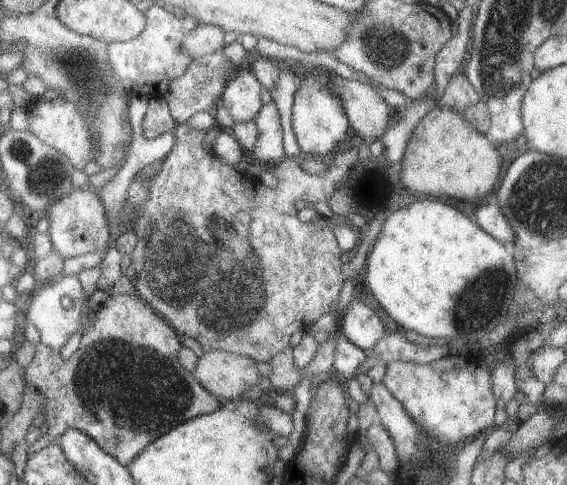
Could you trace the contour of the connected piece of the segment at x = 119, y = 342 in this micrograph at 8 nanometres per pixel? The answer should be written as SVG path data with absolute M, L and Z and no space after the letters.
M111 294L101 304L82 332L79 346L68 359L63 360L57 351L37 344L31 362L22 370L23 390L33 388L43 400L36 416L44 416L47 433L41 435L27 453L35 452L57 441L66 429L77 429L87 434L106 454L113 456L121 466L127 464L155 438L166 434L185 420L214 412L220 400L206 392L177 361L181 346L180 337L153 310L132 294Z

